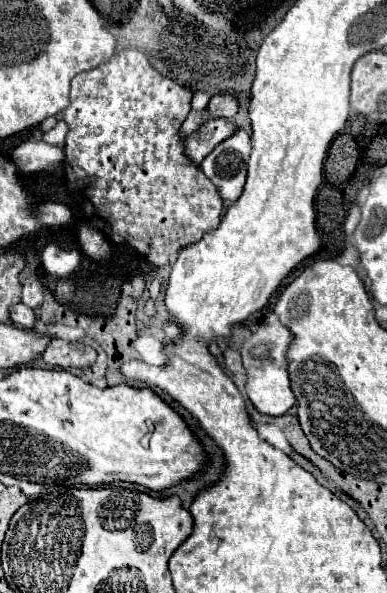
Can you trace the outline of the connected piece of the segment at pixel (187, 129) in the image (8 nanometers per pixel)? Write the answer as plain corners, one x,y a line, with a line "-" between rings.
202,110
202,112
190,112
188,114
188,118
184,120
184,124
182,124
182,128
180,128
180,136
184,138
184,136
190,136
202,122
206,122
210,118
210,114
206,112
206,110

